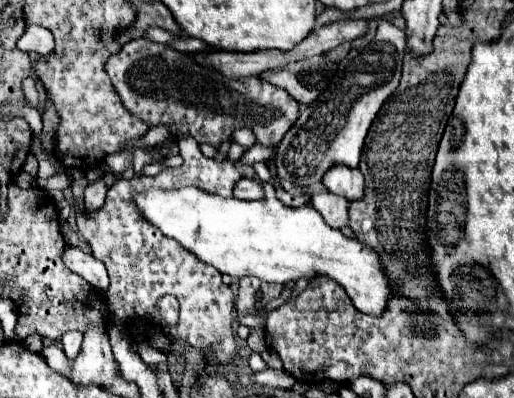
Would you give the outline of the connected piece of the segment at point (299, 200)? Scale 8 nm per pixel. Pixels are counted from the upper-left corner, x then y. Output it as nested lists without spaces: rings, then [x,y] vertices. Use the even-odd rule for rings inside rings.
[[[279,184],[279,188],[277,188],[277,198],[281,198],[281,202],[285,202],[285,206],[293,206],[293,208],[307,202],[307,200],[303,198],[303,194],[301,194],[301,196],[291,196],[291,194],[287,194],[287,192],[281,188],[281,184]]]

